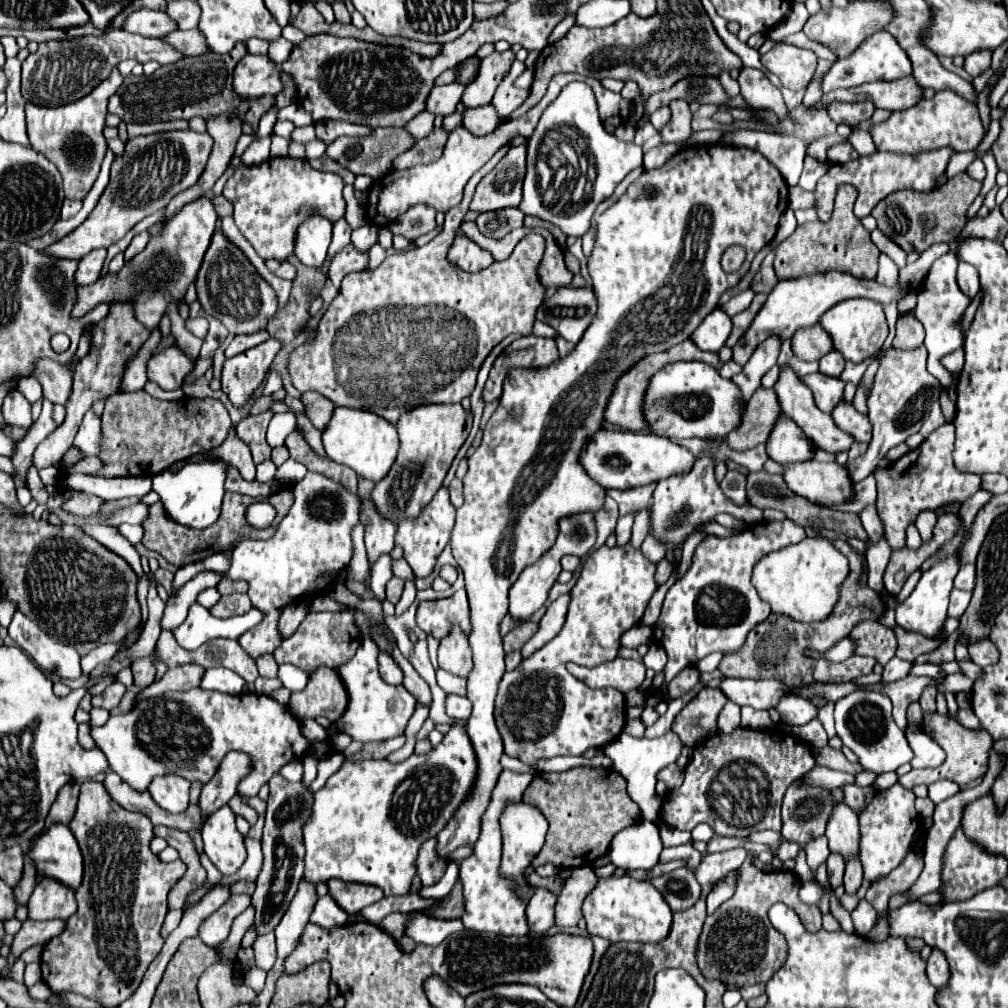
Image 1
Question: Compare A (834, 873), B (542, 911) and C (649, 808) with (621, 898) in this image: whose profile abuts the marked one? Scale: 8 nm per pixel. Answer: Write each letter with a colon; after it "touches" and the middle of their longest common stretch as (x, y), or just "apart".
A: apart
B: apart
C: apart

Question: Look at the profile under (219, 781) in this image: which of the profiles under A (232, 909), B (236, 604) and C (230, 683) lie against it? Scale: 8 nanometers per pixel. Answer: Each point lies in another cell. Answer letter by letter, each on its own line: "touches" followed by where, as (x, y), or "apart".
A: apart
B: apart
C: apart

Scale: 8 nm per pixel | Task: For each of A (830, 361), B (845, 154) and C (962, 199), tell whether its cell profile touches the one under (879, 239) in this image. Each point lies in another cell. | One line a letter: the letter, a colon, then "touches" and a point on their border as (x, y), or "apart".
A: apart
B: apart
C: touches (892, 240)

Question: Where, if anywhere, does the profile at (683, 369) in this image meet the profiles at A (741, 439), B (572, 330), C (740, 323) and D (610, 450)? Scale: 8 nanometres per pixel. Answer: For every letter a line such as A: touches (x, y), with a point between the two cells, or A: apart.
A: touches (738, 422)
B: apart
C: apart
D: touches (659, 436)

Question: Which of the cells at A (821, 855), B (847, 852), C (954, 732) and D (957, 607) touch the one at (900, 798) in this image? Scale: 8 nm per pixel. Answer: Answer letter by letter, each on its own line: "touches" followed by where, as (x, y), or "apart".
A: apart
B: touches (860, 836)
C: touches (903, 786)
D: apart

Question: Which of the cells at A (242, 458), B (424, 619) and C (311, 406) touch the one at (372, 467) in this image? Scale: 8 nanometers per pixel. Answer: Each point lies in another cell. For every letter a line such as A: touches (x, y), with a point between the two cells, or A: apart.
A: apart
B: apart
C: touches (329, 419)

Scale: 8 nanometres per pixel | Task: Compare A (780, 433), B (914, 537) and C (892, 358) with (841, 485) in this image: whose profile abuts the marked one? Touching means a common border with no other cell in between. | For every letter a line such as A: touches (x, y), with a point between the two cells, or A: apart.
A: touches (797, 462)
B: apart
C: touches (849, 476)

